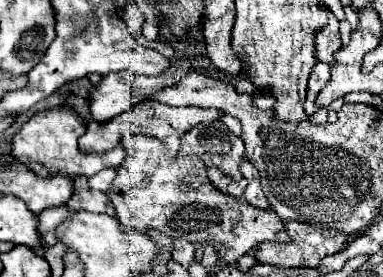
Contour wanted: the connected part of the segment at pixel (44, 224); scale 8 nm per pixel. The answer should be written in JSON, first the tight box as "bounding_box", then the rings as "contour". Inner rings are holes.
{"bounding_box":[37,205,71,247],"contour":[[[59,205],[59,207],[51,207],[51,209],[45,209],[41,215],[37,215],[37,221],[39,221],[39,233],[41,233],[41,239],[45,245],[53,247],[55,245],[55,225],[59,225],[59,221],[63,221],[63,217],[69,217],[71,209],[65,207],[65,205]]]}

